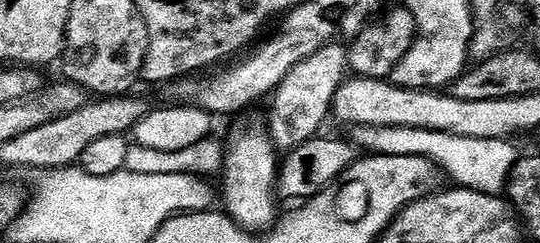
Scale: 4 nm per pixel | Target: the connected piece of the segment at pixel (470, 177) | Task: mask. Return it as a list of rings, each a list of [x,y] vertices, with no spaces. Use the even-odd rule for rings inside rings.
[[[364,125],[353,130],[352,141],[359,150],[377,155],[416,155],[433,161],[455,186],[497,197],[507,192],[510,172],[519,159],[520,150],[510,139],[468,139],[464,135],[448,135],[444,131],[428,131],[416,127],[376,127]]]

